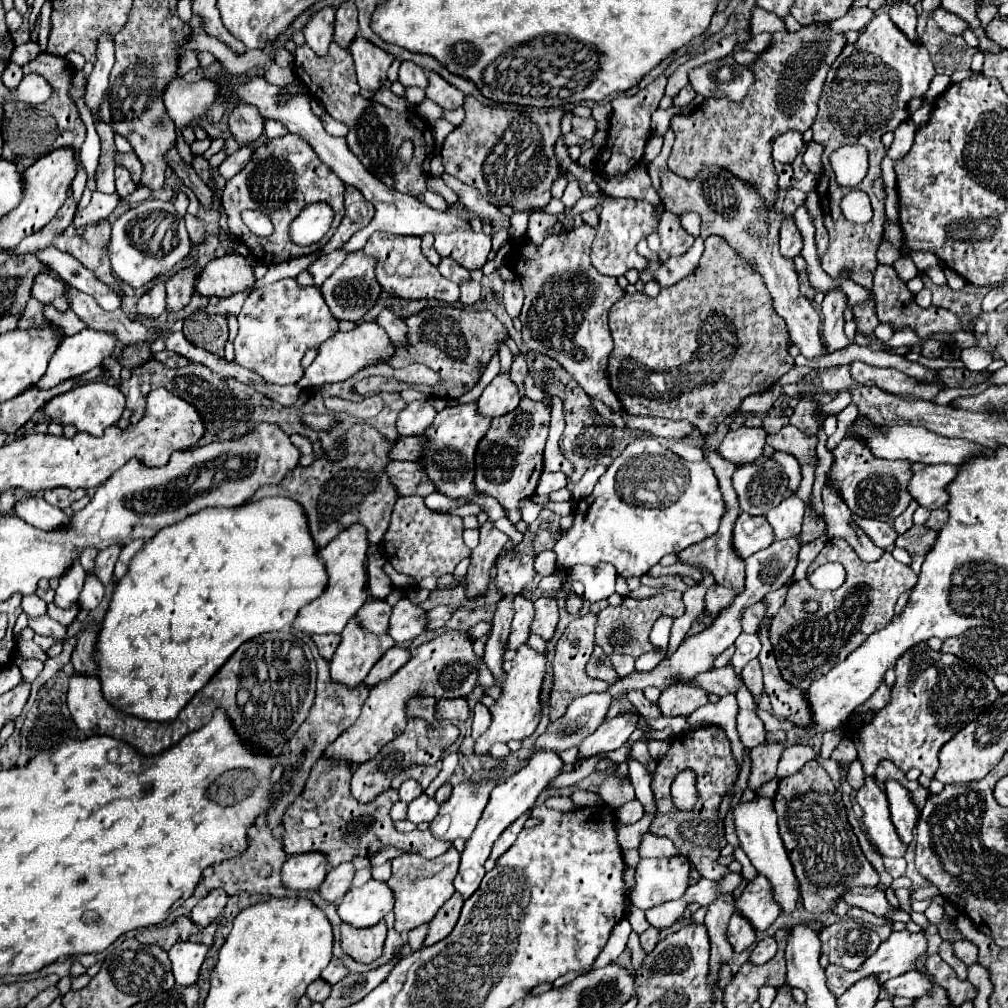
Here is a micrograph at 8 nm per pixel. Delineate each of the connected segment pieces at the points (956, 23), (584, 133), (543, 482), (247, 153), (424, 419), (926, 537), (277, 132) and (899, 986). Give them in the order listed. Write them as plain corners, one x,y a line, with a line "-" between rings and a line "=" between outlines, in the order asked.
937,7
937,9
931,13
931,17
935,19
935,23
937,23
943,31
953,33
953,35
961,35
961,33
969,27
967,21
963,21
959,15
955,15
955,13
951,13
951,11
943,9
943,7
=
575,117
573,119
573,133
577,133
583,139
591,139
595,133
595,119
583,119
=
543,473
539,477
539,485
537,485
537,495
549,495
561,487
567,485
567,477
565,473
=
241,147
237,153
233,153
233,155
229,155
217,169
215,169
215,173
219,175
219,177
223,177
223,179
231,179
233,175
237,175
245,165
247,165
247,161
251,159
251,149
249,147
=
411,401
397,417
397,431
401,437
407,435
421,435
431,427
437,411
427,401
=
913,525
909,531
897,537
895,545
903,547
911,557
925,557
935,545
939,531
927,531
927,525
=
267,119
265,121
265,135
269,139
275,139
275,137
283,137
287,135
287,127
283,127
283,123
275,121
275,119
=
915,969
889,979
887,983
883,983
887,987
887,991
895,997
911,997
911,999
919,999
923,995
927,995
927,991
931,991
931,979
929,975
923,975

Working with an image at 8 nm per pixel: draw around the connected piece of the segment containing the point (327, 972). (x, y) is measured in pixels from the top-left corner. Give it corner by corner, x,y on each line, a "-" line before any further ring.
333,957
333,959
331,959
331,963
327,965
327,969
323,969
321,977
323,977
323,979
327,979
327,983
335,985
335,983
337,983
337,981
341,981
347,973
349,973
349,969
343,965
343,961
341,961
339,957

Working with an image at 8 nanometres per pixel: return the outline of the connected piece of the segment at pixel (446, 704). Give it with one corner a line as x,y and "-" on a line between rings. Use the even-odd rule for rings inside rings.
459,697
459,699
437,699
437,717
439,721
445,721
445,719
461,719
465,721
467,717
471,715
471,709
467,705
467,699

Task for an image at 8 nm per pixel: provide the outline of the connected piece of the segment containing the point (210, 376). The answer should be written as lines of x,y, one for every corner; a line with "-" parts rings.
151,359
149,363
137,367
131,371
131,379
121,381
121,391
127,397
127,409
133,411
131,415
131,423
137,423
143,417
143,409
145,409
145,395
147,391
153,391
157,387
167,387
169,391
173,391
177,397
187,399
191,405
195,405
199,411
203,411
203,421
205,421
205,435
197,445
207,445
213,441
227,441
227,439
235,439
241,437
243,433
247,433
253,425
267,421
267,423
277,423
287,435
293,433
303,433
303,435
311,435
311,437
319,437
325,453
329,455
329,459
339,459
341,453
335,453
335,437
343,435
357,419
347,419
347,417
339,417
337,425
329,431
321,431
317,433
315,429
307,427
303,423
303,417
307,413
327,413
333,415
331,411
327,411
327,407
323,405
323,395
319,391
307,389
305,395
301,395
297,399
297,403
293,403
293,407
283,407
271,399
267,399
265,395
259,395
259,391
255,391
249,385
239,383
237,379
231,377
219,377
217,373
213,373
209,367
203,367
199,363
189,363
187,367
179,367
179,369
167,369
163,367
157,359

